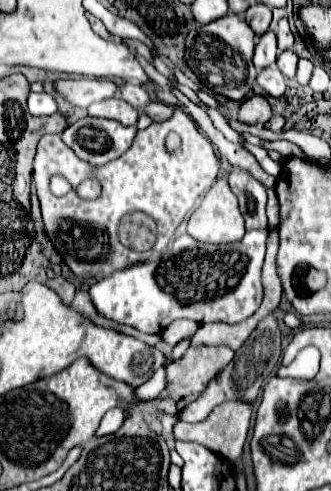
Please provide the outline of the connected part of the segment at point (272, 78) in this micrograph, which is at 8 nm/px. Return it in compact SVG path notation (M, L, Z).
M275 65L263 69L257 75L257 83L273 97L281 97L285 93L285 77L281 75L281 71Z

